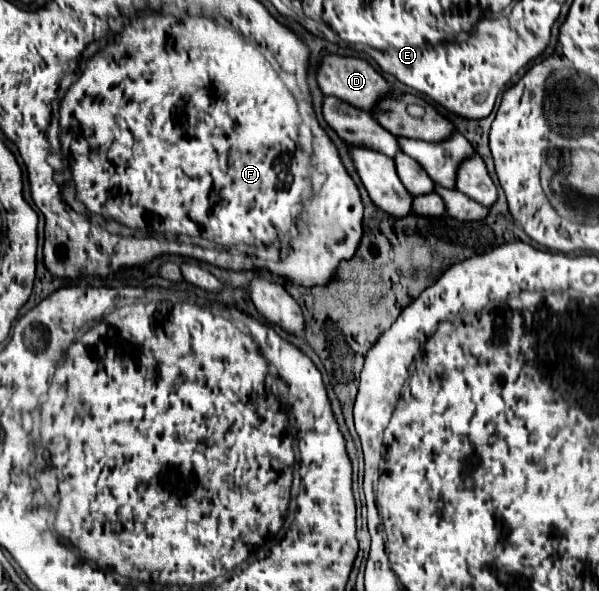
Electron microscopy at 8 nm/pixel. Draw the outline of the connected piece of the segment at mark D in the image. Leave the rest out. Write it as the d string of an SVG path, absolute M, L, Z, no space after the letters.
M327 54L317 64L317 84L325 96L337 96L361 110L371 110L381 94L393 92L393 86L389 86L387 80L367 60L337 54Z

